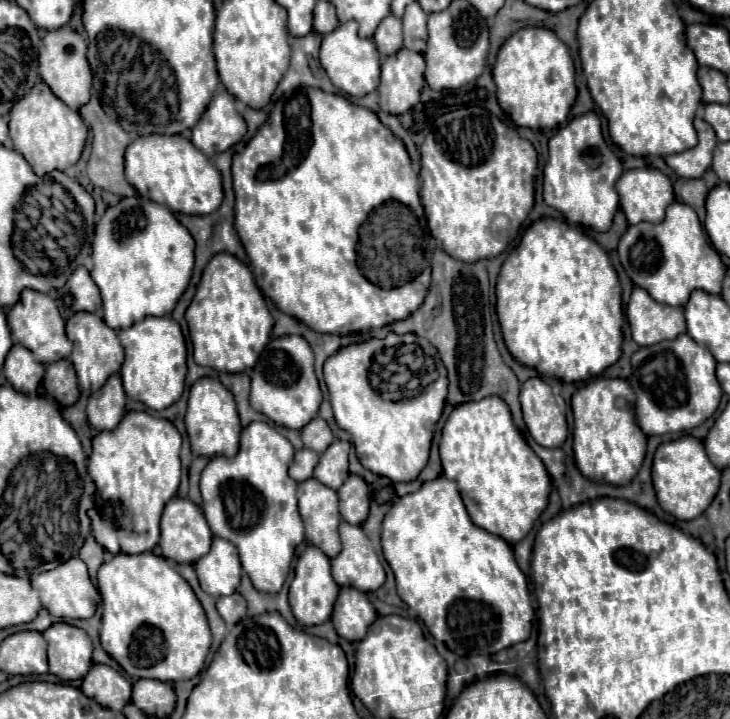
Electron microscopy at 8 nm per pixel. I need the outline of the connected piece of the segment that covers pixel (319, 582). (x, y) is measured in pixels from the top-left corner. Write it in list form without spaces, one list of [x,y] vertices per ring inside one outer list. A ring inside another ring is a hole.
[[[308,546],[294,568],[294,580],[290,584],[290,592],[288,592],[288,602],[292,608],[294,618],[298,620],[298,624],[302,626],[316,626],[322,624],[330,618],[336,596],[338,596],[340,586],[332,580],[332,572],[330,572],[330,558],[324,556],[324,552],[320,552],[314,546]]]

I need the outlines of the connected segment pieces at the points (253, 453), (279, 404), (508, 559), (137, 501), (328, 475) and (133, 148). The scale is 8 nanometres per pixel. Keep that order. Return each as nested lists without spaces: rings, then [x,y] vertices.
[[[252,422],[242,430],[238,454],[234,458],[212,458],[200,478],[200,490],[204,498],[202,510],[208,526],[212,528],[212,534],[232,542],[238,548],[242,568],[250,576],[254,588],[260,592],[278,592],[282,588],[290,572],[294,552],[304,542],[304,524],[296,500],[298,484],[288,476],[288,464],[292,462],[292,456],[294,448],[282,434],[278,434],[266,422]]]
[[[282,336],[272,340],[250,372],[250,378],[250,404],[256,412],[266,414],[272,422],[292,430],[302,430],[312,418],[316,418],[322,392],[314,374],[314,354],[302,336]]]
[[[446,476],[424,482],[418,492],[402,496],[388,510],[382,523],[381,546],[386,562],[394,570],[398,596],[426,624],[428,632],[458,656],[492,656],[530,638],[534,608],[512,546],[470,520],[458,486]]]
[[[128,412],[120,426],[112,432],[100,432],[92,440],[92,456],[88,458],[88,472],[96,486],[96,508],[90,512],[96,540],[108,548],[110,534],[116,536],[120,552],[142,554],[152,552],[160,538],[160,516],[168,500],[176,496],[180,484],[180,446],[182,436],[170,420],[154,418],[146,412]]]
[[[334,440],[320,456],[320,464],[316,466],[314,478],[332,490],[338,490],[340,484],[344,484],[344,480],[348,478],[348,452],[350,442]]]
[[[152,134],[152,136],[136,138],[126,148],[124,176],[128,184],[140,192],[140,196],[164,204],[172,212],[206,216],[218,210],[224,198],[220,172],[208,162],[208,158],[190,140],[186,140],[180,134],[174,136]]]

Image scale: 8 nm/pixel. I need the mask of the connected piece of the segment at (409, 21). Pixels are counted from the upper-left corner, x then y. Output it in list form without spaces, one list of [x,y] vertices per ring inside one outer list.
[[[418,2],[408,4],[406,14],[402,18],[402,24],[404,24],[404,46],[408,50],[416,50],[420,54],[426,50],[426,40],[428,40],[426,20],[428,20],[428,14],[420,8]]]

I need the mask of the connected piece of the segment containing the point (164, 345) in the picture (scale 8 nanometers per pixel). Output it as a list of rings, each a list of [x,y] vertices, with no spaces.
[[[148,316],[142,322],[136,322],[132,328],[120,330],[118,338],[126,350],[126,360],[120,368],[126,396],[146,404],[152,410],[164,410],[170,404],[174,404],[184,392],[186,354],[188,354],[180,324],[170,316],[162,318]]]

